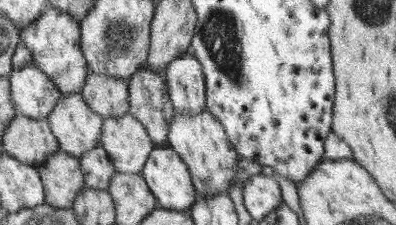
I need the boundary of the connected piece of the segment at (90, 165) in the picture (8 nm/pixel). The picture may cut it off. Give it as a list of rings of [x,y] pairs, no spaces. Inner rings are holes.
[[[98,146],[82,156],[82,170],[85,171],[86,187],[109,190],[112,177],[118,172],[108,151]]]

